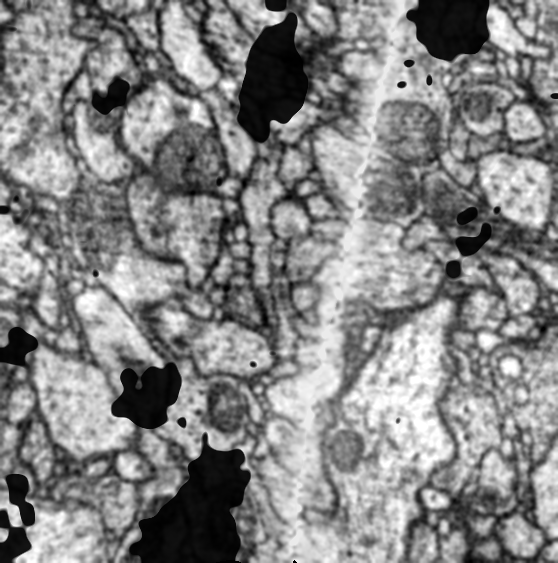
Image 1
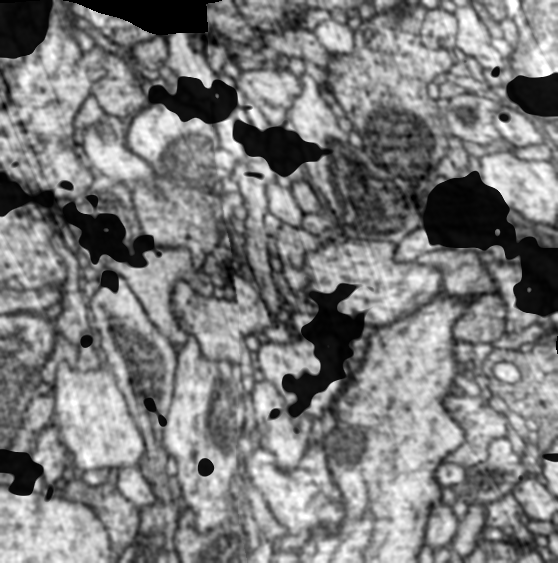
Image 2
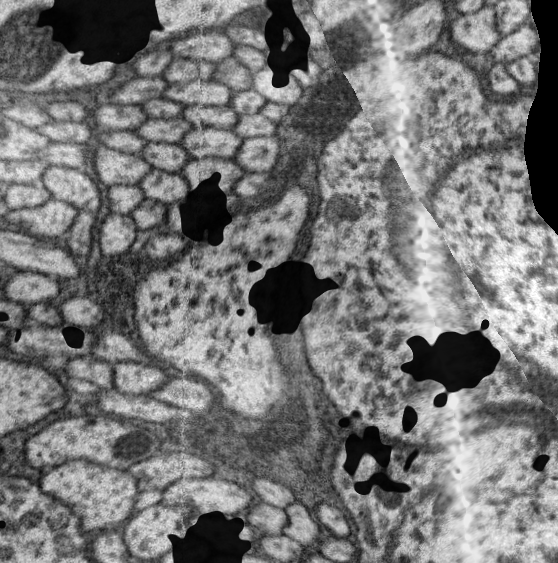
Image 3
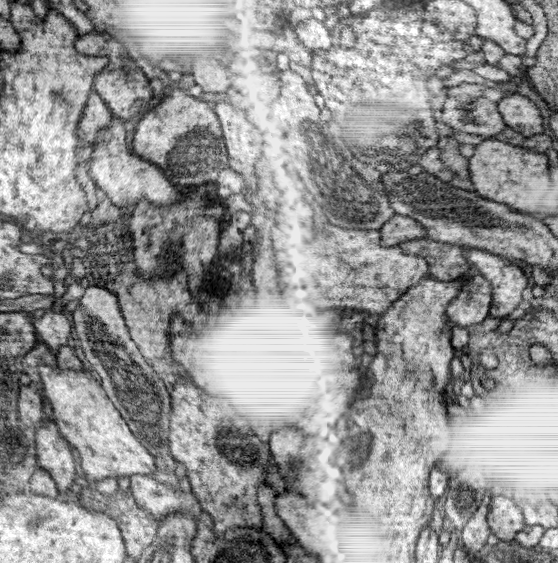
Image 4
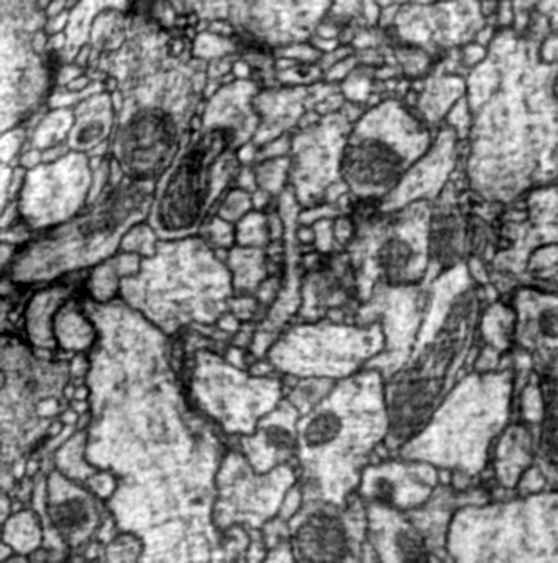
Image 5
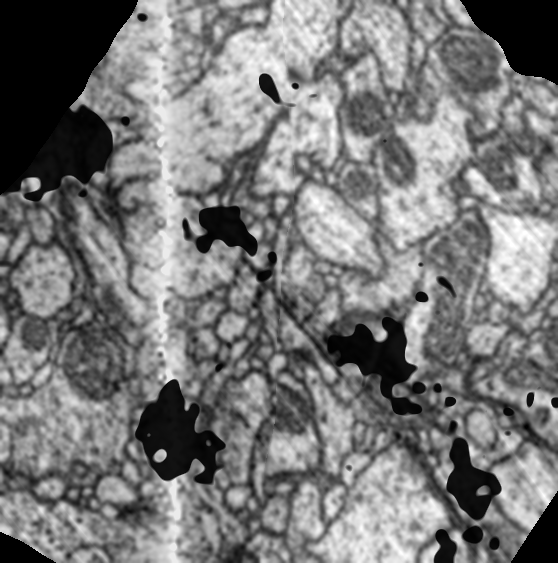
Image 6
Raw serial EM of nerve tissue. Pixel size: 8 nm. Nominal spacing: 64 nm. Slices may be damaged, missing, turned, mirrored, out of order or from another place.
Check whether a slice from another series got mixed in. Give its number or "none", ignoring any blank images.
3

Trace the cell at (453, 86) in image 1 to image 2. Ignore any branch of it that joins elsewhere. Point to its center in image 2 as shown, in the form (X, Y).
(450, 89)

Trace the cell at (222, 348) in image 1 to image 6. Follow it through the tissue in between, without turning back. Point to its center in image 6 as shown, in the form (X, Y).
(337, 233)

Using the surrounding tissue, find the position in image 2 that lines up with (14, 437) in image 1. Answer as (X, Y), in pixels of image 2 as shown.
(26, 442)

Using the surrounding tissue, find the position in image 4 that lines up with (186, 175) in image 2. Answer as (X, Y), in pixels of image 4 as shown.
(193, 170)

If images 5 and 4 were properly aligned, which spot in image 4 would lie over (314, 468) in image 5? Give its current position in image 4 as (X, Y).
(252, 499)

